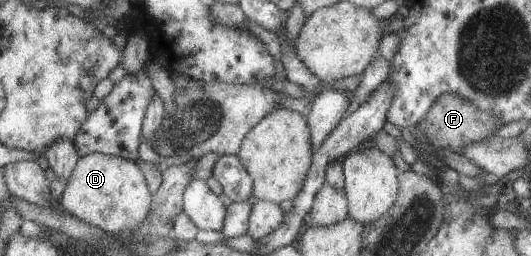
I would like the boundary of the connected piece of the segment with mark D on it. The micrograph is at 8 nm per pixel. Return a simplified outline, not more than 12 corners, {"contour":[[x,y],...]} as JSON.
{"contour":[[79,156],[60,207],[103,232],[145,219],[133,161]]}

